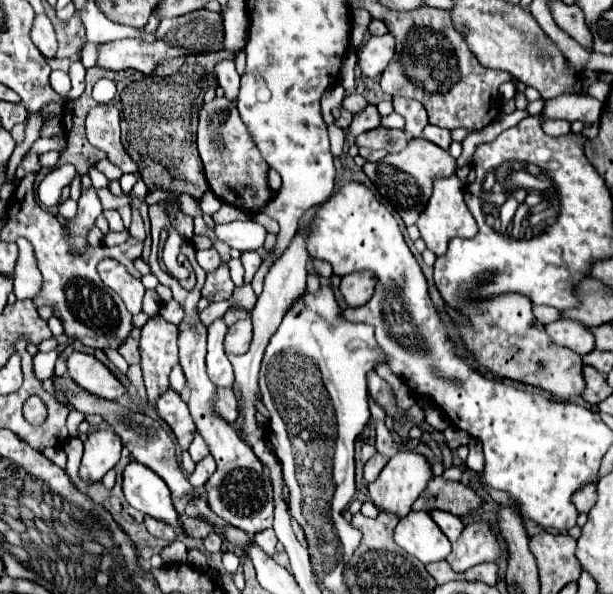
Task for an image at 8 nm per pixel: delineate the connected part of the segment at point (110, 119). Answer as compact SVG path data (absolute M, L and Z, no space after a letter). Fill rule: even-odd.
M97 104L87 114L87 140L103 150L107 158L125 174L137 174L139 166L129 158L121 144L121 116L115 104Z

